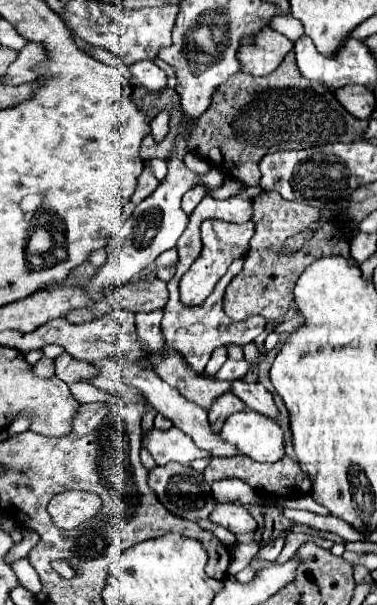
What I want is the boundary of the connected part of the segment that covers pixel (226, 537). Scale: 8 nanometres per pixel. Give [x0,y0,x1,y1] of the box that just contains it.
[197,522,237,548]

